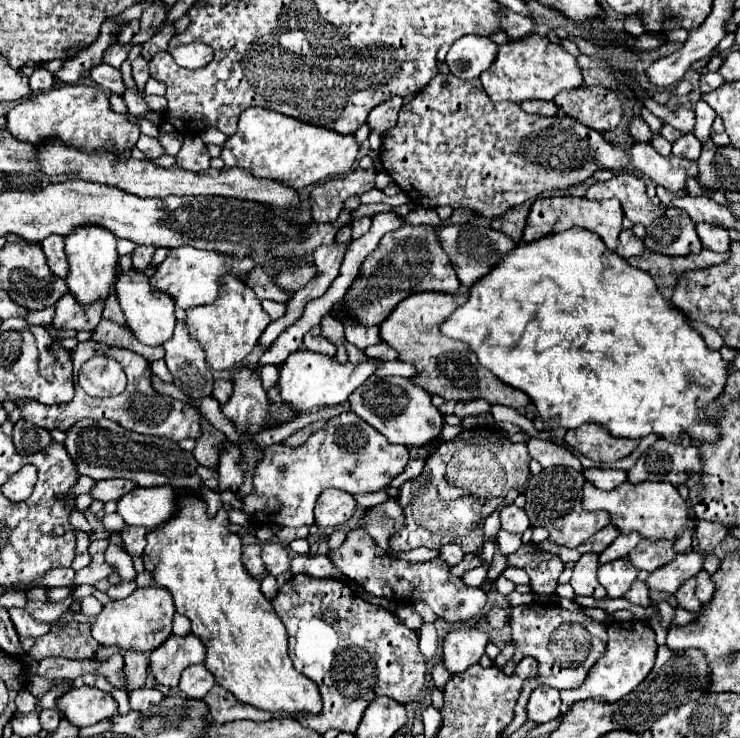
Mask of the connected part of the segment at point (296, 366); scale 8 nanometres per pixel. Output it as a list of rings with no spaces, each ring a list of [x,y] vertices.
[[[301,349],[287,357],[279,375],[279,393],[283,405],[287,405],[295,417],[313,411],[315,407],[329,407],[337,403],[345,403],[347,397],[375,371],[375,363],[339,363],[337,359]]]

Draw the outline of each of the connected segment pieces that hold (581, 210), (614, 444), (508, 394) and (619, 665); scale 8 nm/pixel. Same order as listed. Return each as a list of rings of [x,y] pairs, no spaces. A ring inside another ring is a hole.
[[[545,197],[533,203],[523,233],[525,233],[525,241],[535,241],[539,237],[545,237],[547,233],[559,233],[571,227],[583,227],[597,233],[605,241],[605,245],[611,251],[615,251],[621,233],[621,219],[623,219],[623,211],[617,199],[589,201],[585,197]]]
[[[581,425],[579,429],[567,431],[565,443],[597,463],[611,463],[627,457],[639,445],[639,439],[617,439],[601,425]]]
[[[417,293],[417,295],[411,295],[407,299],[403,299],[389,313],[387,321],[383,321],[383,325],[379,325],[381,341],[399,351],[399,361],[409,361],[415,367],[415,375],[411,379],[421,389],[427,389],[429,395],[441,395],[443,399],[449,397],[453,401],[463,401],[461,397],[477,397],[477,399],[485,399],[493,405],[505,405],[505,407],[513,407],[513,409],[531,405],[531,399],[525,393],[519,393],[517,389],[511,389],[511,385],[499,381],[489,369],[485,369],[477,361],[477,355],[465,343],[449,339],[449,337],[439,333],[439,321],[443,321],[451,311],[455,311],[461,305],[461,301],[465,301],[465,297],[467,297],[467,293],[463,293],[463,299],[461,297],[451,297],[451,295],[445,295],[445,293]]]
[[[639,619],[625,621],[625,623],[613,621],[607,629],[609,629],[607,649],[605,649],[603,657],[595,663],[595,667],[591,669],[591,673],[587,675],[587,681],[585,681],[579,689],[563,689],[563,691],[561,691],[561,701],[567,701],[565,705],[569,705],[569,701],[583,701],[583,699],[597,699],[597,697],[605,699],[607,703],[619,701],[619,699],[623,699],[627,693],[631,693],[631,691],[647,677],[647,673],[653,669],[655,659],[657,659],[657,643],[655,643],[655,631],[651,629],[649,623],[639,621]]]

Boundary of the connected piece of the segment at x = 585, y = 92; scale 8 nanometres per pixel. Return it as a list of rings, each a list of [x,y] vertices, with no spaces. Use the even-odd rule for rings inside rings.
[[[583,85],[571,91],[561,91],[555,97],[555,103],[561,115],[573,117],[599,133],[615,129],[621,121],[619,97],[609,87]]]

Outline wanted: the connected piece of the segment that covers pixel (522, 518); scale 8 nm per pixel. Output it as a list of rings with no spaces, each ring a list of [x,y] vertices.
[[[507,505],[503,511],[501,511],[501,523],[503,523],[503,529],[509,531],[509,533],[517,533],[517,535],[523,535],[523,531],[531,525],[529,523],[529,517],[527,513],[517,507],[517,505]]]

